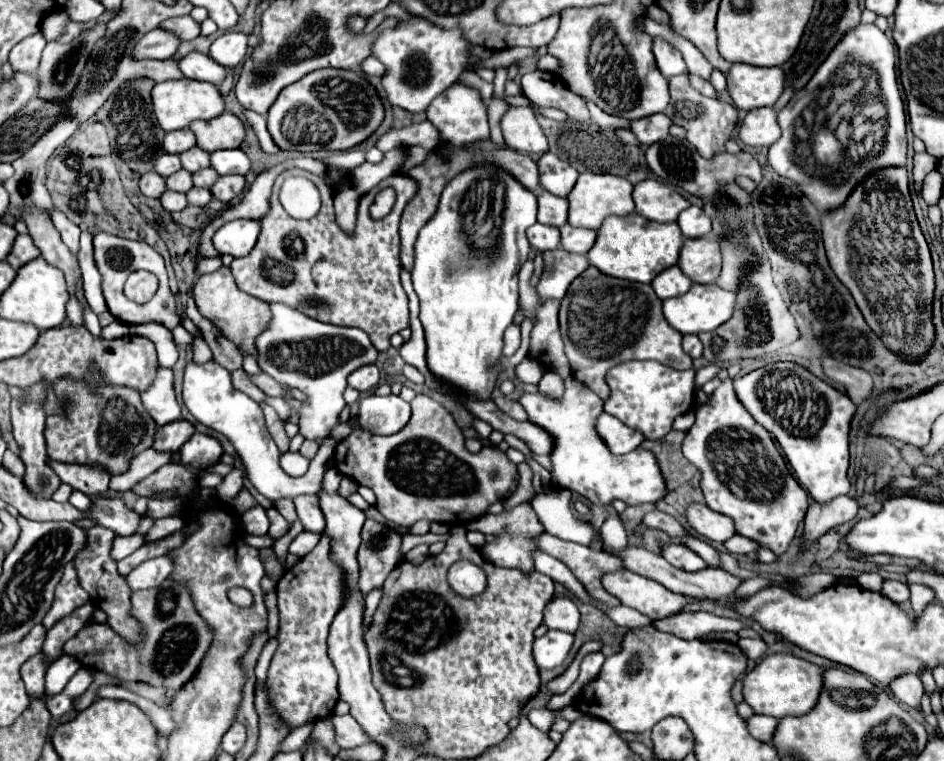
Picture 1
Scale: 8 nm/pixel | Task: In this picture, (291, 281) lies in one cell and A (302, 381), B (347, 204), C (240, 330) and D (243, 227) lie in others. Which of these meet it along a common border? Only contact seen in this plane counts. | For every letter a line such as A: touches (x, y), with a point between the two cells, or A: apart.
A: touches (327, 322)
B: touches (337, 222)
C: touches (243, 290)
D: touches (255, 242)

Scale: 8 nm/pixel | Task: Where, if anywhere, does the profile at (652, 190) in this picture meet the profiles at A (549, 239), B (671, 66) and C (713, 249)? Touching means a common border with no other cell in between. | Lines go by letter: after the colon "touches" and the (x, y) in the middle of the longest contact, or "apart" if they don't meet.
A: apart
B: apart
C: apart

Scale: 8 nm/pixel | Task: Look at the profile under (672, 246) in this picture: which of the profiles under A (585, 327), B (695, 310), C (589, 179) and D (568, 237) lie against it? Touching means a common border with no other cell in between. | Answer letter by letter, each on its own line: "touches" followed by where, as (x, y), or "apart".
A: touches (617, 277)
B: apart
C: touches (611, 216)
D: touches (593, 243)

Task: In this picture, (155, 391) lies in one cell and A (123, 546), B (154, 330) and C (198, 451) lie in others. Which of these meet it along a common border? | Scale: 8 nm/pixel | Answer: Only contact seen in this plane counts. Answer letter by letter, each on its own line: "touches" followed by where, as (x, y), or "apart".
A: apart
B: touches (165, 366)
C: apart

